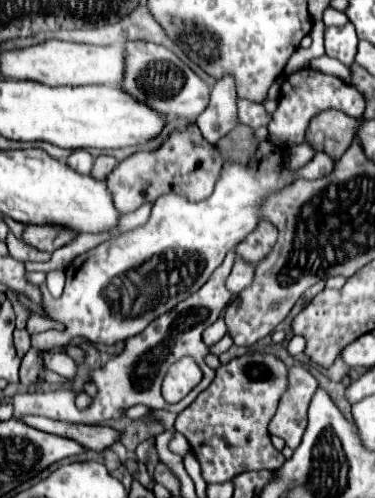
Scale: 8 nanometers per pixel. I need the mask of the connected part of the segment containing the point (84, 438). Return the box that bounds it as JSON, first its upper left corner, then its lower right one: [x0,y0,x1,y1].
[21,415,119,451]

